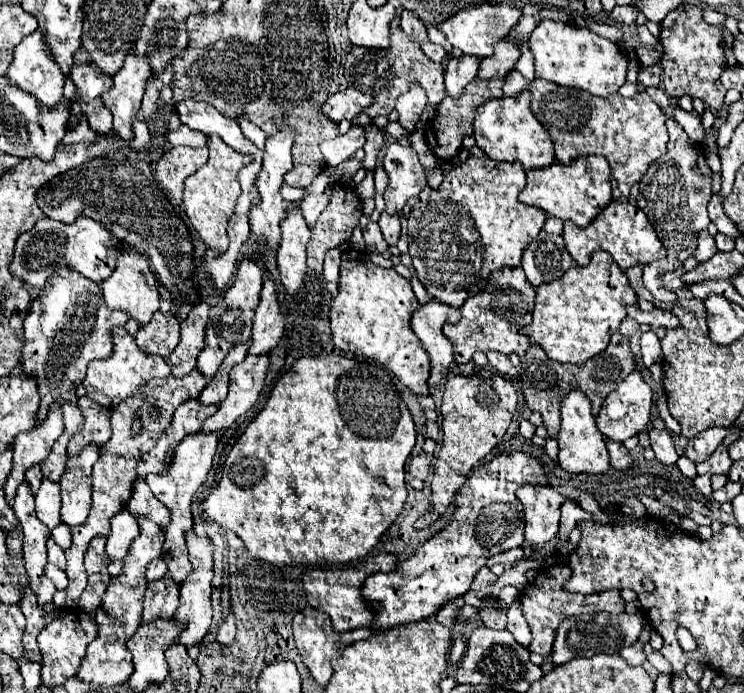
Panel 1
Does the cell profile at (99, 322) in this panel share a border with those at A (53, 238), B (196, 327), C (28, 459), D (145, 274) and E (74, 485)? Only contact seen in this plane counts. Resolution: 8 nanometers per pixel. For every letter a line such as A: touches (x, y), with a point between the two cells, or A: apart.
A: touches (70, 269)
B: apart
C: touches (63, 425)
D: touches (109, 306)
E: touches (64, 470)

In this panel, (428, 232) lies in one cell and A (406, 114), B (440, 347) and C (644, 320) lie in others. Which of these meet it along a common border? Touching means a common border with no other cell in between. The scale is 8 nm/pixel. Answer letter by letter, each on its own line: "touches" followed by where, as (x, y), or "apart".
A: apart
B: touches (444, 304)
C: apart

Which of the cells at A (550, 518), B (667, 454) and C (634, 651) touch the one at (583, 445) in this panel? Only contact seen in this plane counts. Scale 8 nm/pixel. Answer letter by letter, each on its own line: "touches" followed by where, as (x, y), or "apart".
A: apart
B: apart
C: apart

